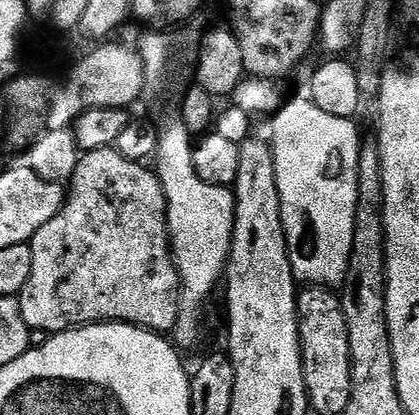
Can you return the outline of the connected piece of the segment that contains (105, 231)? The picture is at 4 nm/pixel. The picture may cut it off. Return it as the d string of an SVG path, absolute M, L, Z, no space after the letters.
M113 148L108 150L87 150L79 157L76 172L68 183L66 202L40 232L30 239L32 248L32 276L28 276L28 284L24 284L18 298L20 312L24 312L24 324L28 324L31 332L43 330L43 335L53 336L64 330L72 330L79 326L89 326L100 322L126 322L129 326L141 326L143 330L152 330L155 334L169 335L174 329L176 320L182 311L182 278L174 263L174 255L170 252L170 229L166 219L166 197L162 181L149 165L124 160L120 152Z

